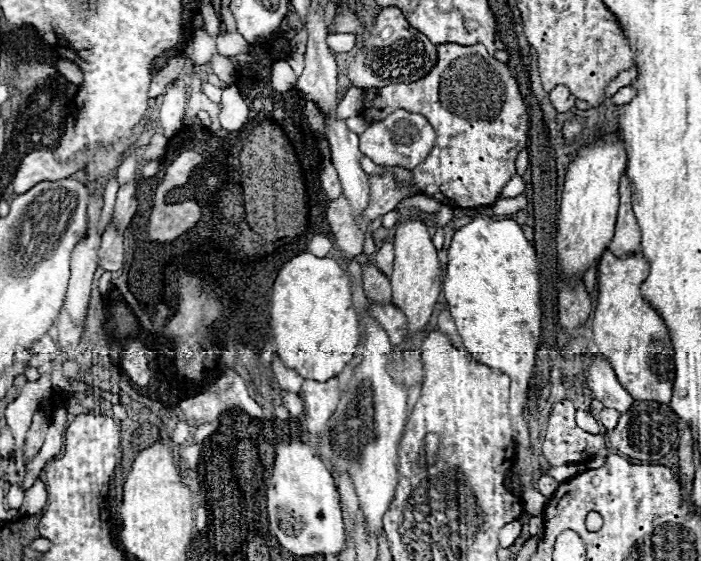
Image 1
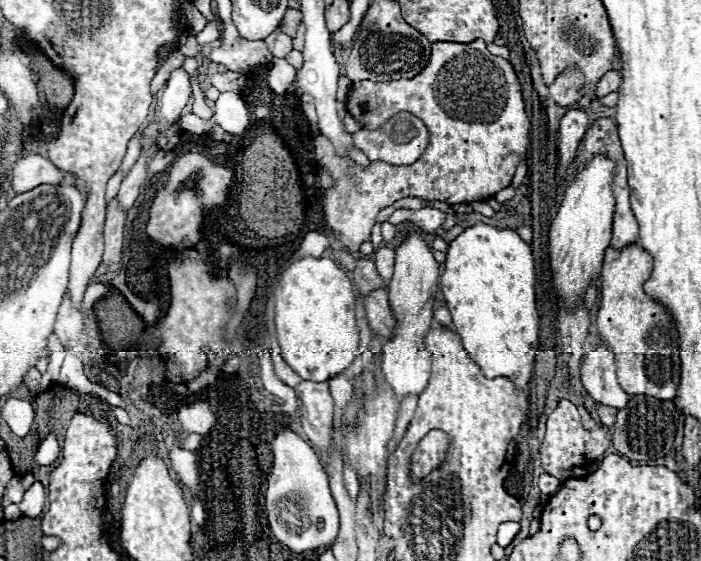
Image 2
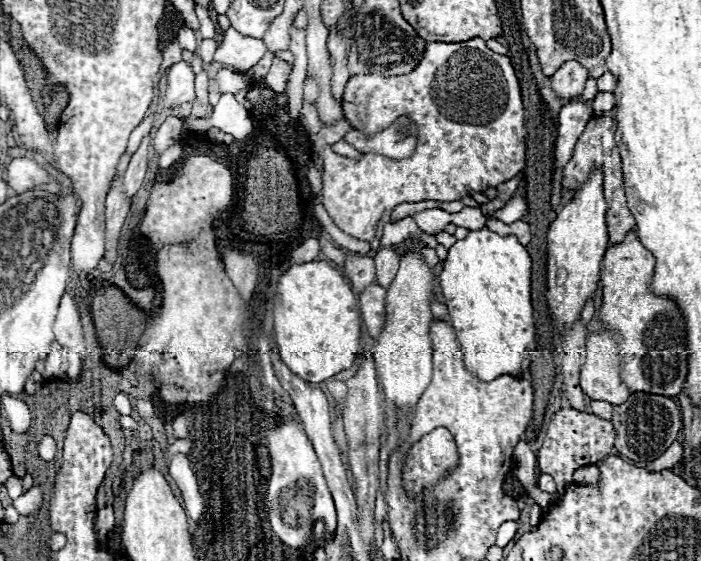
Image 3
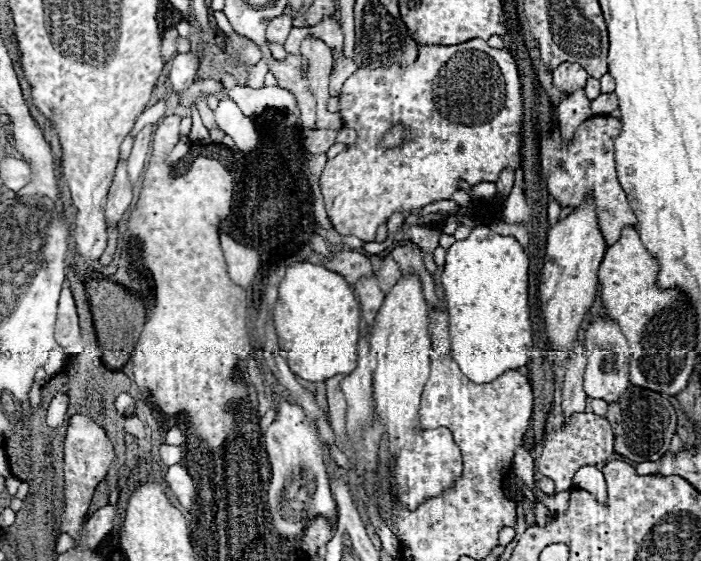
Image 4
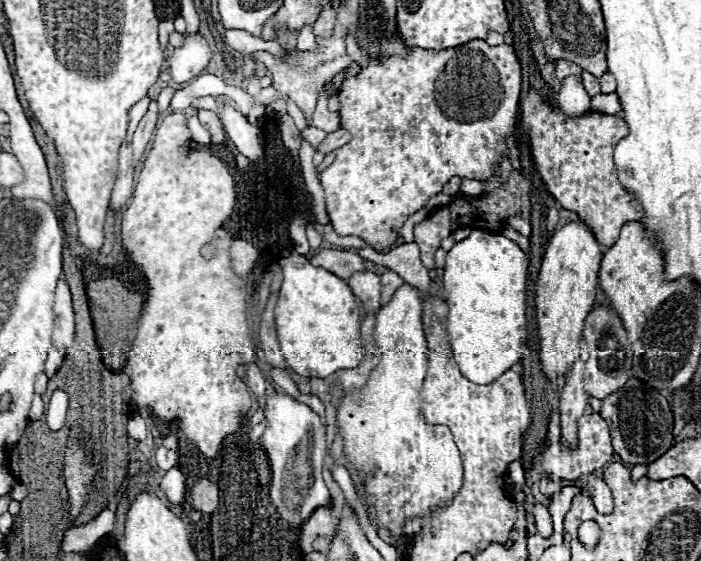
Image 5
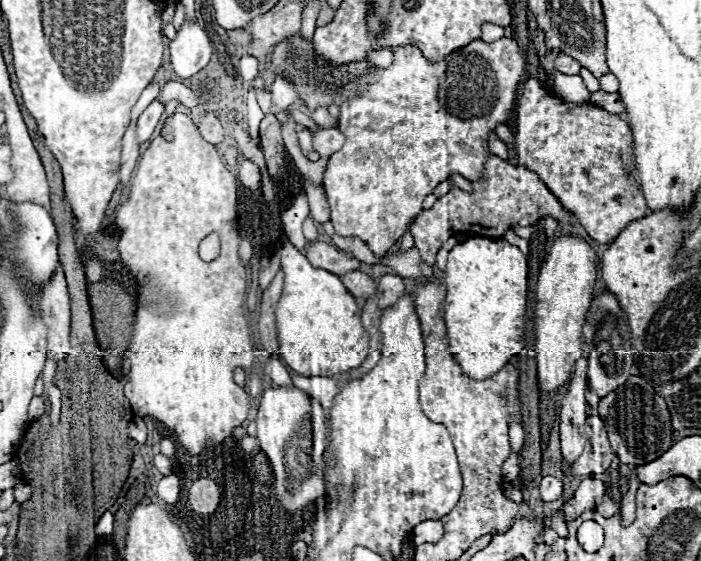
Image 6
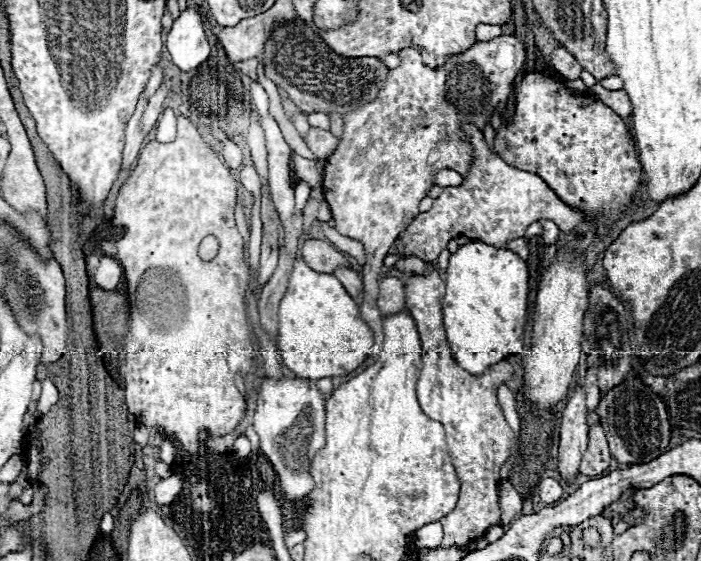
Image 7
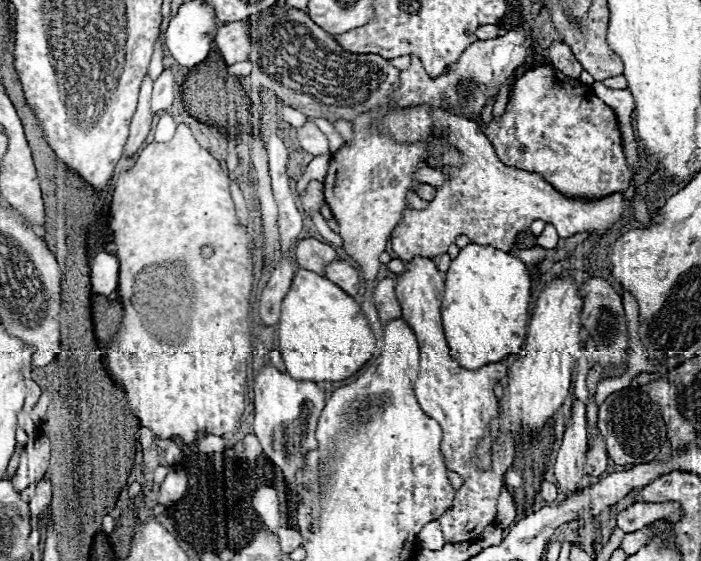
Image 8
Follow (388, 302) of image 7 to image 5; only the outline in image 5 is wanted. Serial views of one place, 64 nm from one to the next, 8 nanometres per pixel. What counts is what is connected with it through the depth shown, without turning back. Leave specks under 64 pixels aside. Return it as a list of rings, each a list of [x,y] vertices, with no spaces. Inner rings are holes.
[[[390,268],[380,278],[382,278],[382,304],[386,304],[386,302],[390,302],[394,290],[404,284],[404,280]]]

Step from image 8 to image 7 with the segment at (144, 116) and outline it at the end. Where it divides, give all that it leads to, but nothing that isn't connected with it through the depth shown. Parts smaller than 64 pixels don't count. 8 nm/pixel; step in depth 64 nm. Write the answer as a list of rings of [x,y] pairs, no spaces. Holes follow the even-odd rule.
[[[140,98],[138,108],[136,108],[134,116],[130,118],[128,128],[126,128],[126,146],[124,146],[124,162],[122,162],[124,170],[128,170],[136,162],[140,148],[142,148],[142,142],[144,142],[144,134],[140,128],[140,118],[142,118],[144,108],[146,108],[146,102],[144,102],[144,98]]]

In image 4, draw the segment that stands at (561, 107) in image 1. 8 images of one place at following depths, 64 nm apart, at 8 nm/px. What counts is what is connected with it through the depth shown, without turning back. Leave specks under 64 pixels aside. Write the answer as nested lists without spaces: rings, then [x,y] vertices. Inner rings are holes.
[[[562,62],[554,72],[552,72],[552,78],[554,78],[554,86],[568,94],[568,92],[574,92],[574,90],[582,90],[586,86],[586,78],[588,78],[588,72],[580,66],[580,64],[572,64],[572,62]]]

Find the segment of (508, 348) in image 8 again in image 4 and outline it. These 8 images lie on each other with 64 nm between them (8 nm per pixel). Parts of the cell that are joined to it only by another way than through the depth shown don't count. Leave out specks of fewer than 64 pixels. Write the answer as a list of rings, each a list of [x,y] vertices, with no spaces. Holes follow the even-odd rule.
[[[486,226],[474,228],[466,240],[458,240],[448,248],[444,272],[440,276],[446,294],[446,308],[450,314],[452,358],[460,370],[476,384],[488,384],[508,370],[518,370],[528,364],[533,347],[532,322],[528,308],[528,254],[516,238],[500,236]]]

